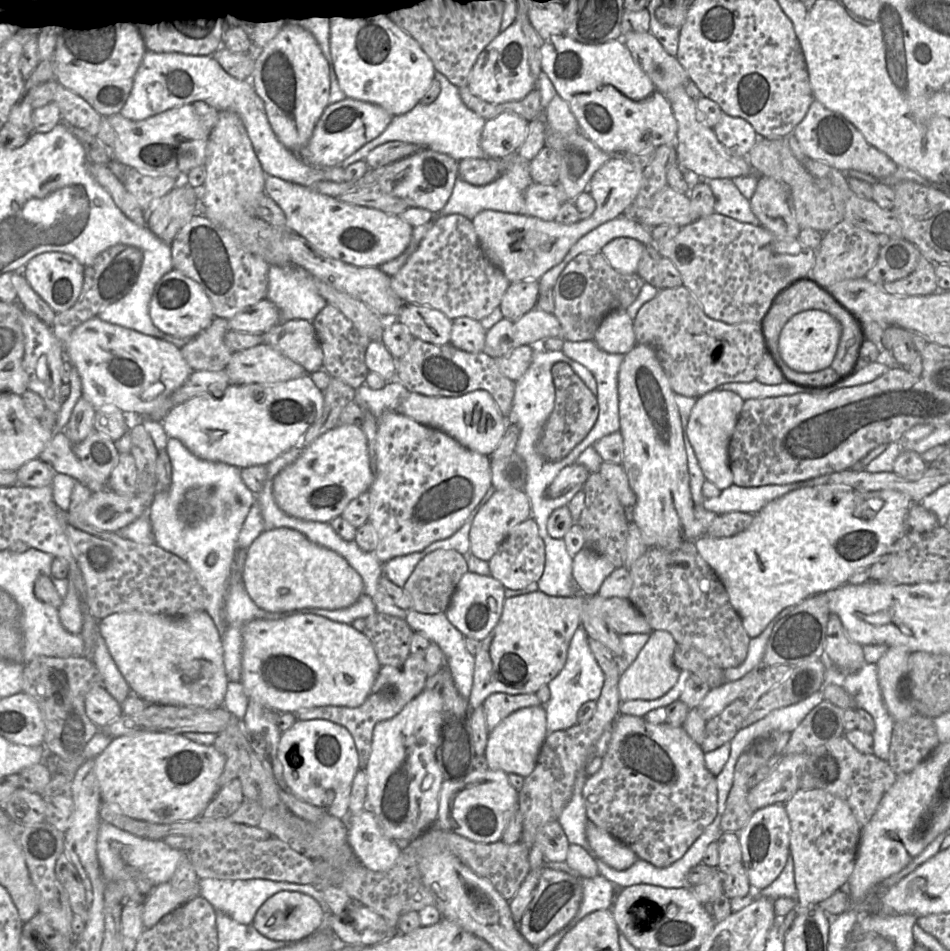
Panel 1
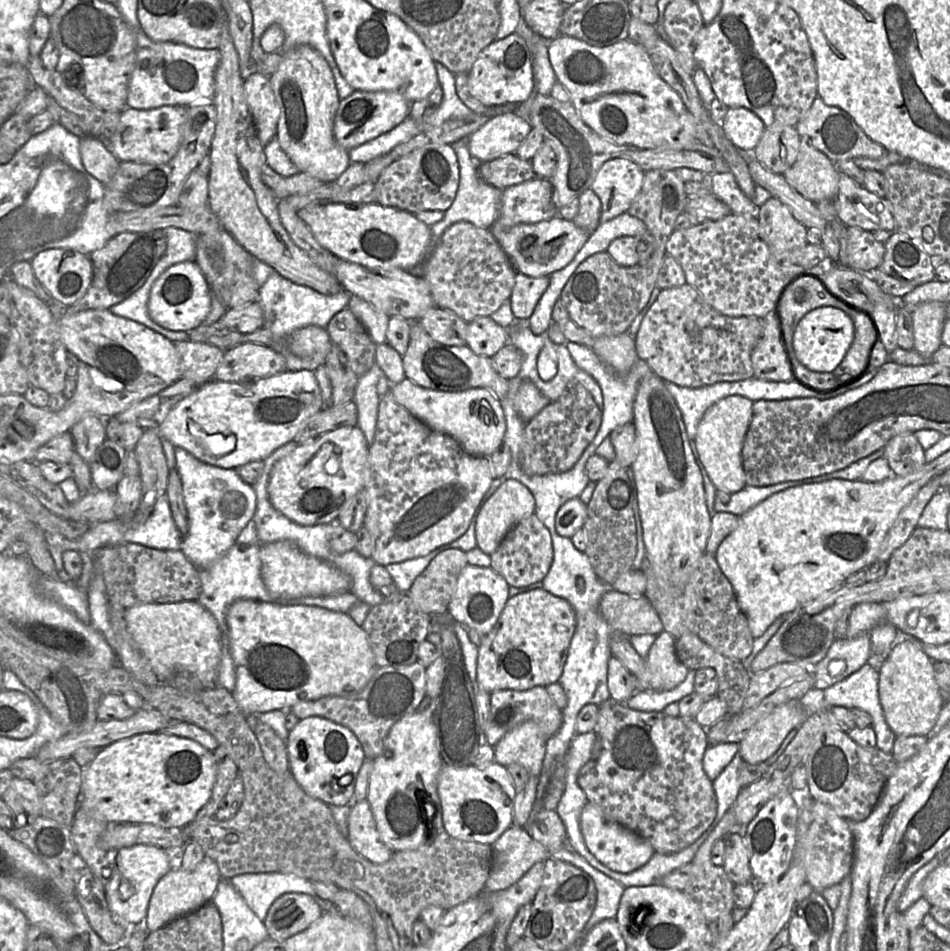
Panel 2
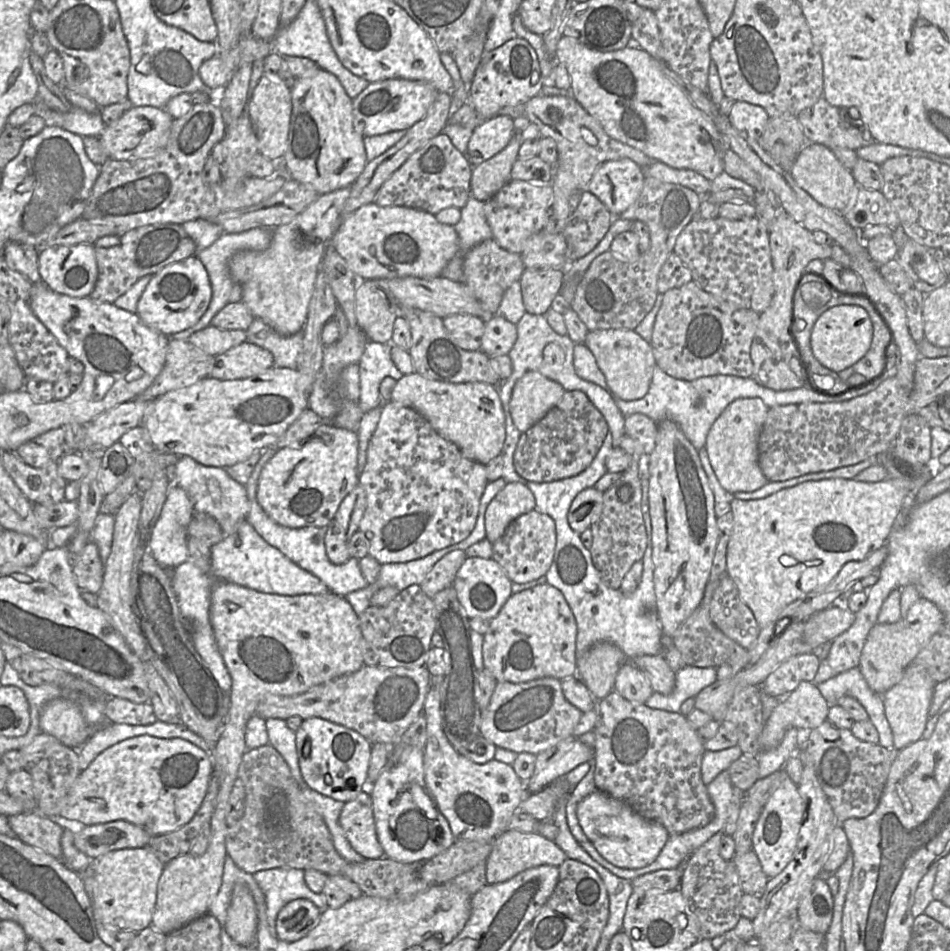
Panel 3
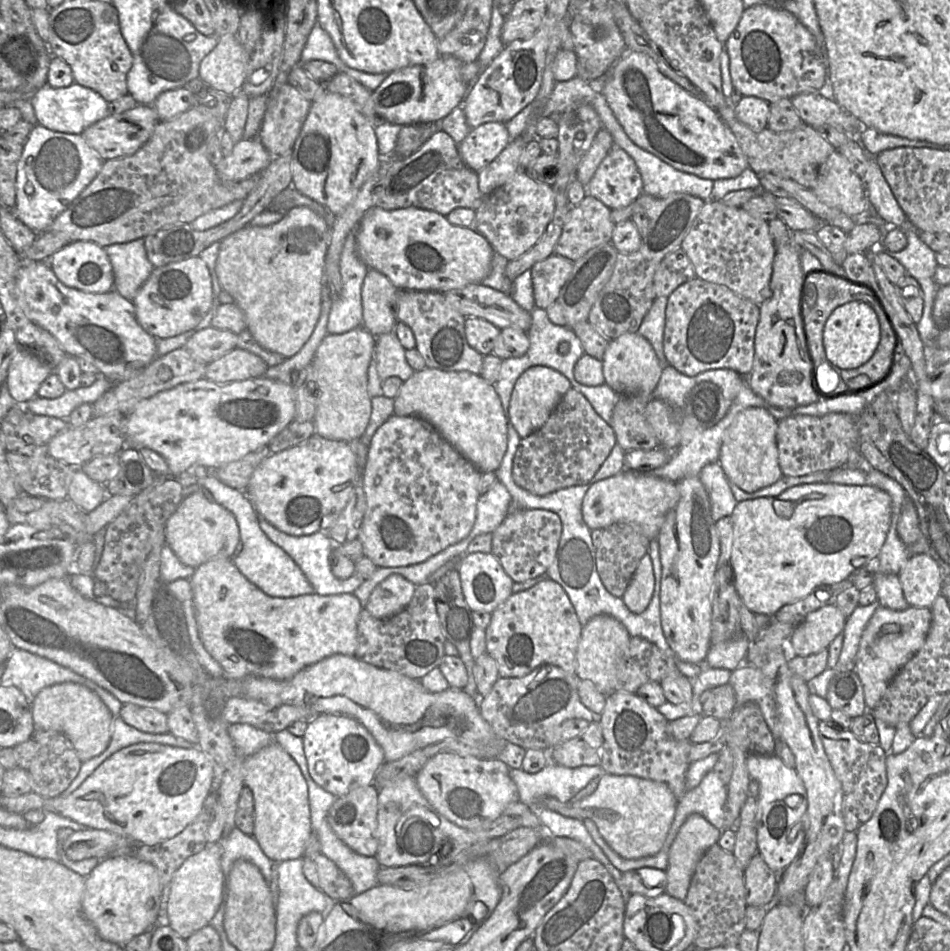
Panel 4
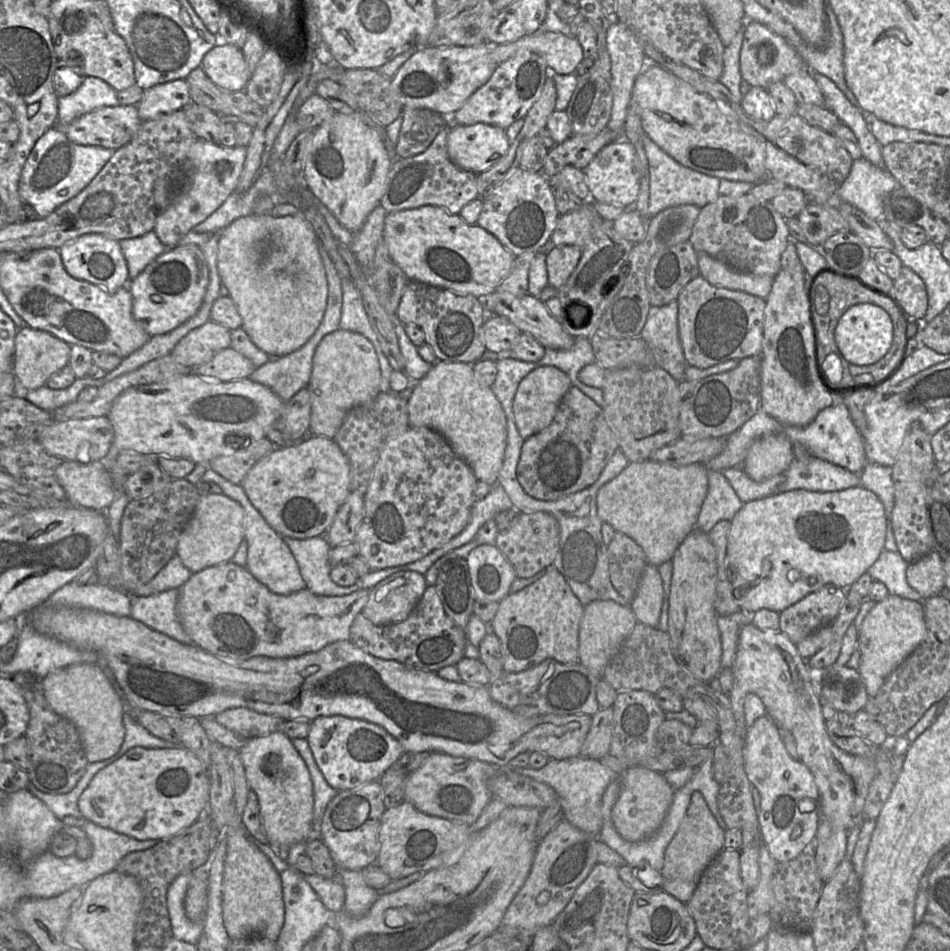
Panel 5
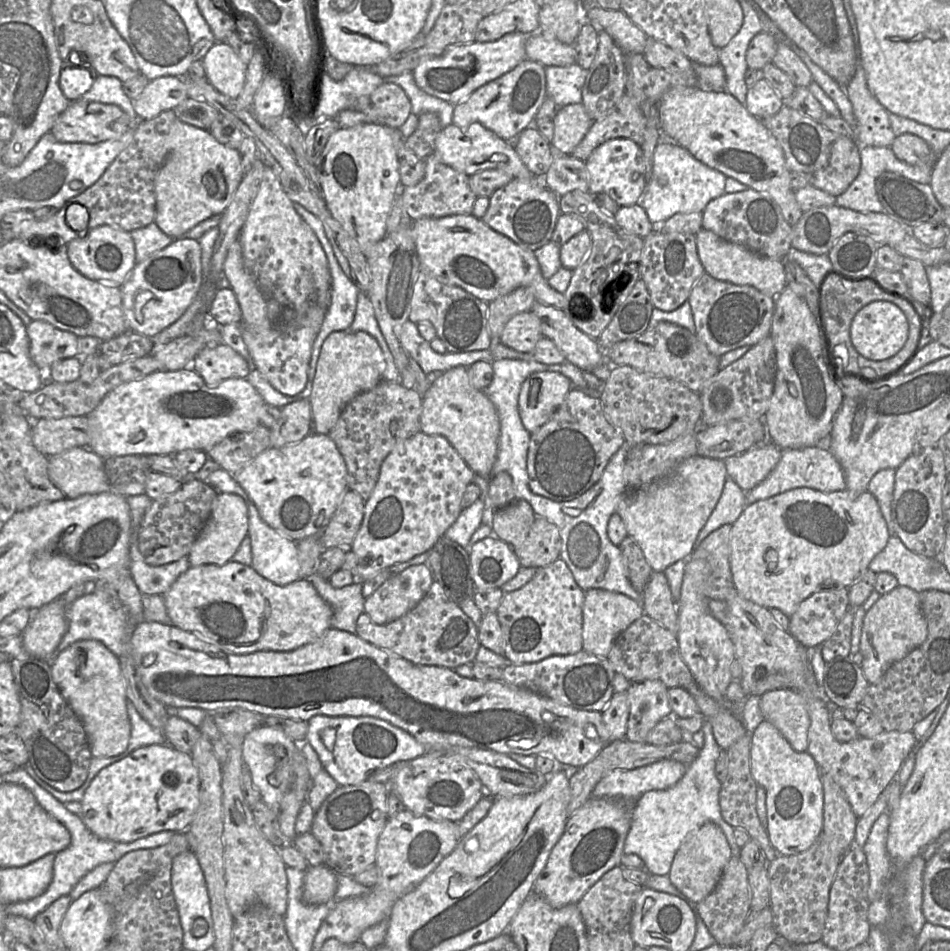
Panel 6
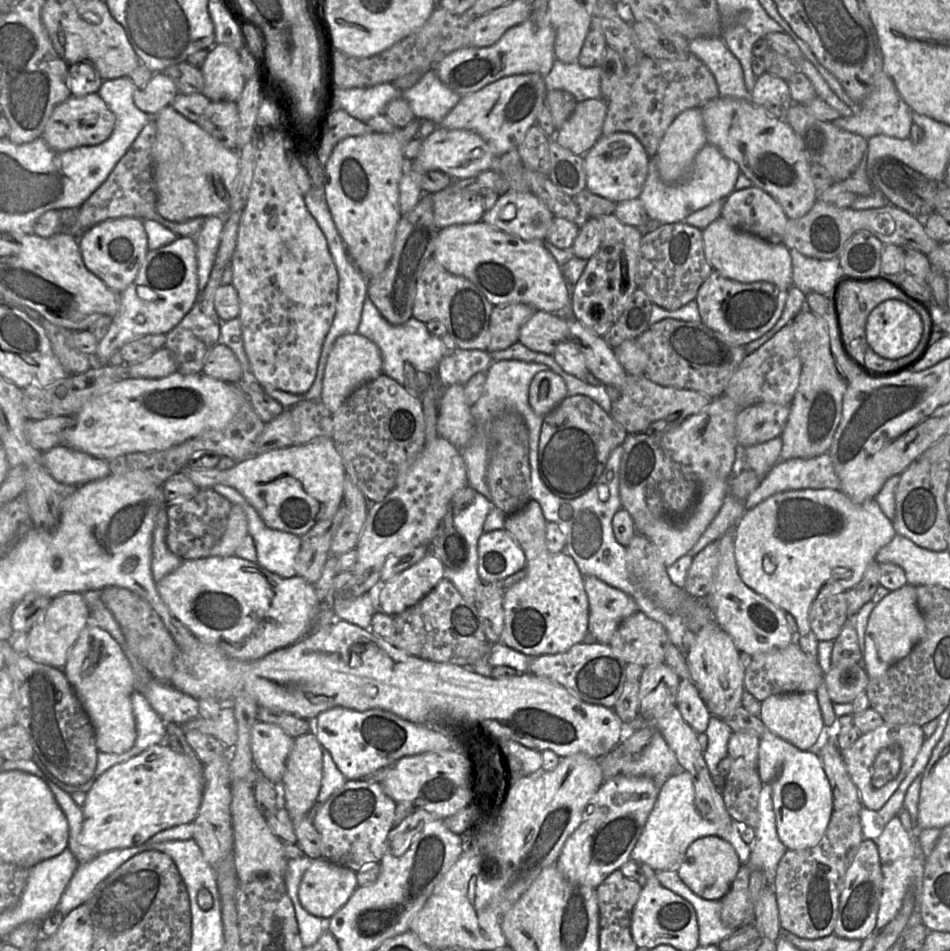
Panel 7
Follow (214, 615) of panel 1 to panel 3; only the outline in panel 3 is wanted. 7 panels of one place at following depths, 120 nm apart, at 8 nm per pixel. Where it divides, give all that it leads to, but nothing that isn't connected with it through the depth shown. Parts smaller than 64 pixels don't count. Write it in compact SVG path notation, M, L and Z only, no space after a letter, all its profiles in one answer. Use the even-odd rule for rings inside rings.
M180 456L174 465L174 484L188 494L195 512L212 516L220 525L223 535L231 535L247 519L250 502L246 486L235 481L226 468L206 466L190 456Z

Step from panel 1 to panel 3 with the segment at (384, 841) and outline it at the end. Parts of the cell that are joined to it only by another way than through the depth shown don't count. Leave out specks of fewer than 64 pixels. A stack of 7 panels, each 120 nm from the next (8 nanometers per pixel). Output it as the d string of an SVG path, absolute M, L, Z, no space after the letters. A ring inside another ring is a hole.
M361 791L355 799L344 803L338 821L353 850L364 859L384 857L376 834L370 794Z

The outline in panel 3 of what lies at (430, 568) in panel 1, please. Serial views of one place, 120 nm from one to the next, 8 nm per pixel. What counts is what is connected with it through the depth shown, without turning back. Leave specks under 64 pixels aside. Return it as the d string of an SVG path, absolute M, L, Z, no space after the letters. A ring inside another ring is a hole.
M454 550L438 560L420 584L423 592L430 598L453 585L457 572L466 560L464 550Z

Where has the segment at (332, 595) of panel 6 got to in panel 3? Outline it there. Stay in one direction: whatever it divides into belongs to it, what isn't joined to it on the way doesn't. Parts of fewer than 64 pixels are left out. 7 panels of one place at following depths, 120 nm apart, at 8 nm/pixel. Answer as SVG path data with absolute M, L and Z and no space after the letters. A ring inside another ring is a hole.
M268 447L262 451L262 456L245 485L250 502L247 520L268 544L278 549L302 569L318 577L331 593L344 597L351 592L365 588L368 583L361 573L359 559L350 557L345 563L340 565L335 565L328 559L325 548L326 527L290 528L282 526L271 519L259 504L257 492L262 470L277 451L278 449L273 447Z

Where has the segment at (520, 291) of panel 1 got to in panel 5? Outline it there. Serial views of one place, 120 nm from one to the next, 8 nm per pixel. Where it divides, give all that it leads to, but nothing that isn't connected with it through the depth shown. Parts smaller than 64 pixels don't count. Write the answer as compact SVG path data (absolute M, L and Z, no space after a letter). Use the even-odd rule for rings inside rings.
M561 245L552 248L546 256L548 285L560 289L575 270L582 249L575 245Z

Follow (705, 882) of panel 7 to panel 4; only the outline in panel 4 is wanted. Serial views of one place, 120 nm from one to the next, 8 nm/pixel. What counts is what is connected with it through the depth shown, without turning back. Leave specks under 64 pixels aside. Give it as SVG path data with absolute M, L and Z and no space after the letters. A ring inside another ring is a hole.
M700 814L688 816L669 850L665 893L685 900L697 863L712 845L718 843L721 833Z

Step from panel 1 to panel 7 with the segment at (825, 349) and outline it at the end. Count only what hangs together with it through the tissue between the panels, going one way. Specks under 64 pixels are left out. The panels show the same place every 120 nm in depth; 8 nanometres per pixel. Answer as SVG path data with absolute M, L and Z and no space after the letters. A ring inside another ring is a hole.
M885 300L869 314L865 326L865 340L868 348L881 358L899 359L916 348L922 332L923 323L917 308L902 300Z

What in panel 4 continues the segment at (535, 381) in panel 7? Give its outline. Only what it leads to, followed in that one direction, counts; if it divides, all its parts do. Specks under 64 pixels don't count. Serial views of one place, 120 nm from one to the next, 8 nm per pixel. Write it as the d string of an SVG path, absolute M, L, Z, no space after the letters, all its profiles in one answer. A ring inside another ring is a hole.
M533 366L521 374L512 391L509 416L521 438L540 429L565 393L571 388L569 380L560 372L545 366Z

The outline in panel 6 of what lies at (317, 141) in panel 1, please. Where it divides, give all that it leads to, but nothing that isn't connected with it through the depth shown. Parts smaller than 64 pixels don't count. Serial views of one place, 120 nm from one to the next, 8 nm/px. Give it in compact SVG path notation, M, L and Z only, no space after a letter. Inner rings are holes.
M511 32L491 42L473 41L450 45L443 54L423 60L412 71L415 83L425 93L456 105L479 87L527 59L525 44L529 36L530 34Z

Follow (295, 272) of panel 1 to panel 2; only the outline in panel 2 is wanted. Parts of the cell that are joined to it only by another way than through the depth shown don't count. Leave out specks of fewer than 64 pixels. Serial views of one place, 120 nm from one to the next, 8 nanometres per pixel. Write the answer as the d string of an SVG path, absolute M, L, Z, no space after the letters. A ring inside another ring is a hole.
M253 258L252 271L258 284L258 300L264 312L264 326L268 328L279 342L272 344L271 347L280 352L286 360L286 370L315 371L321 364L304 360L293 355L286 347L286 338L296 329L308 325L316 325L326 330L332 317L339 311L349 308L351 294L343 290L335 295L324 295L310 287L305 287L289 281L275 271L274 268L263 261Z

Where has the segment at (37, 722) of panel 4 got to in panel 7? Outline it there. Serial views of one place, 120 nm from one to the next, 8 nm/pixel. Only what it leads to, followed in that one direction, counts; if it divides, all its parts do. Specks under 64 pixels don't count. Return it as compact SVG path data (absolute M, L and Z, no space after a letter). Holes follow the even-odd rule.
M91 622L71 648L63 672L94 727L98 751L123 754L131 749L137 737L131 704L135 672L121 646L106 630Z

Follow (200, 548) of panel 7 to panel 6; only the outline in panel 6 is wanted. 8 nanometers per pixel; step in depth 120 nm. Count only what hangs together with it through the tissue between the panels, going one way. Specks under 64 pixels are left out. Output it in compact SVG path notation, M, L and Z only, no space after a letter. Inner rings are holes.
M193 478L184 482L176 492L152 501L139 524L138 548L144 561L151 566L161 566L187 558L210 517L217 495L205 481Z

